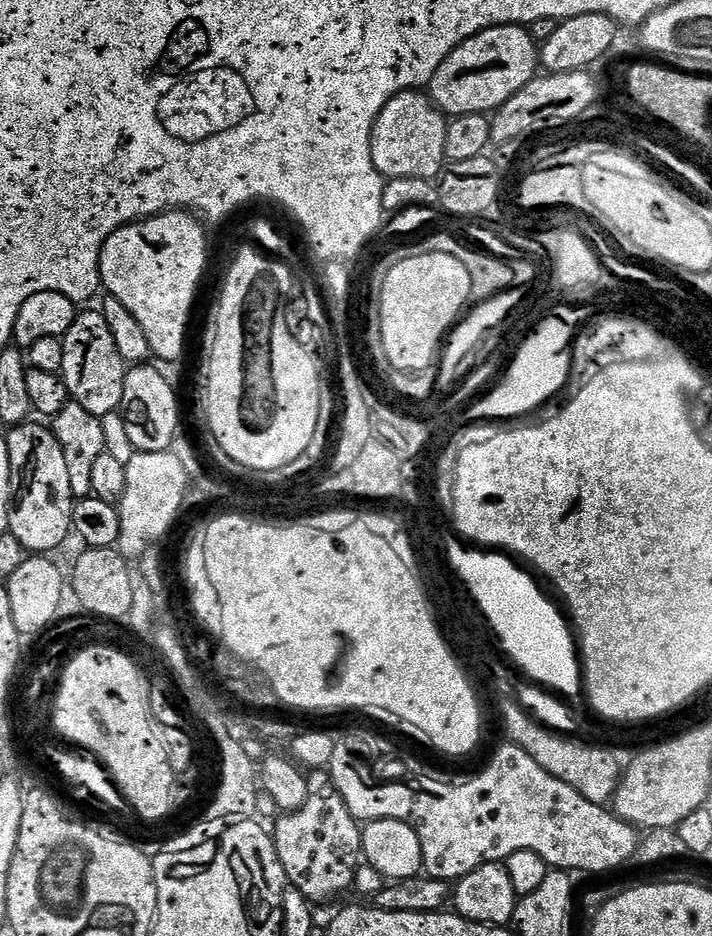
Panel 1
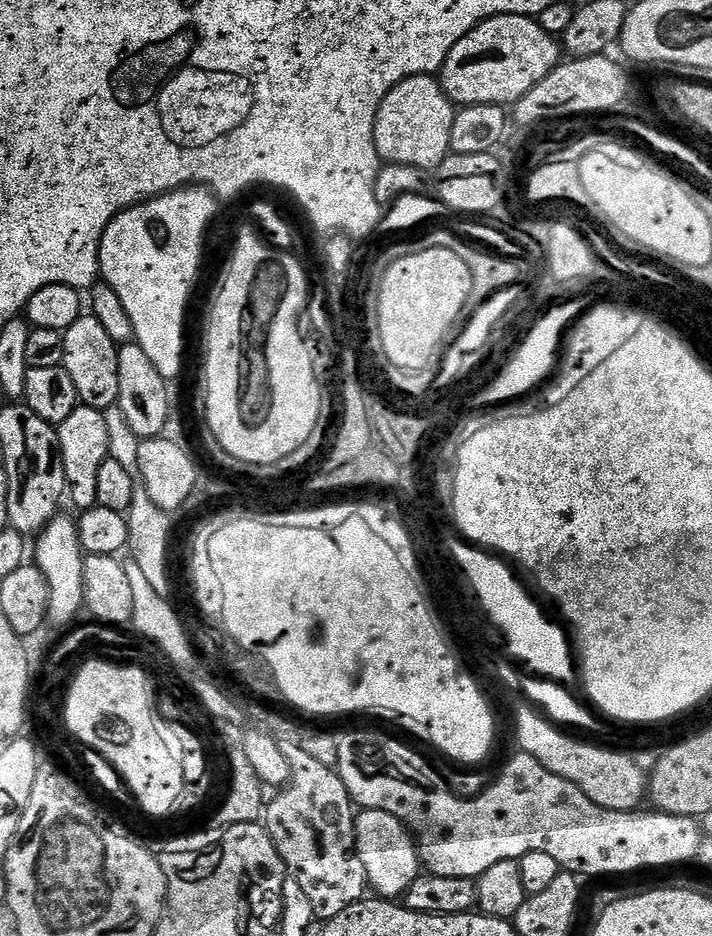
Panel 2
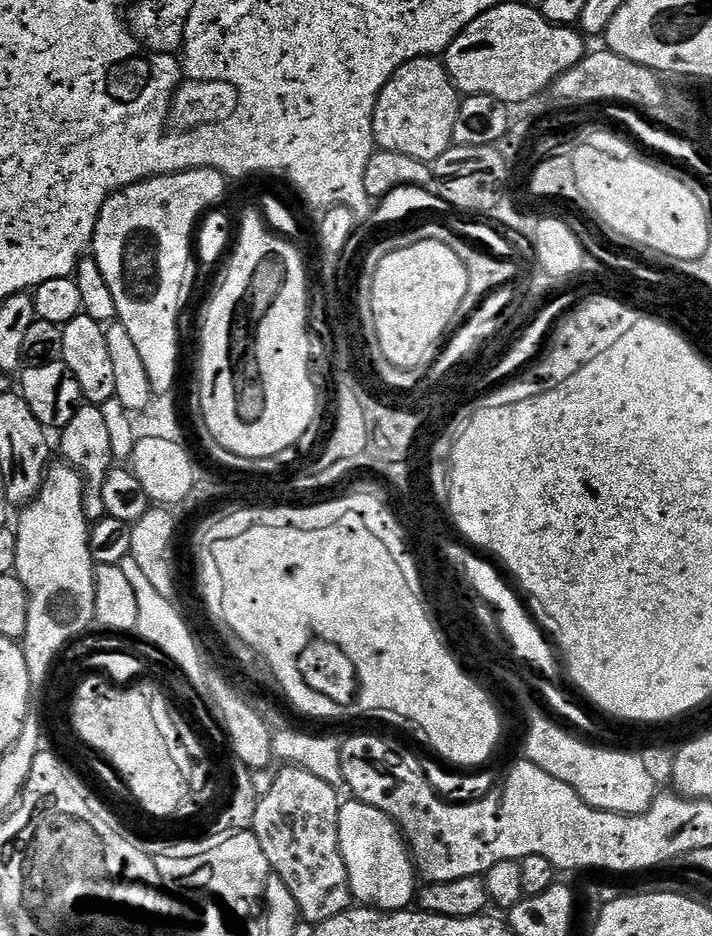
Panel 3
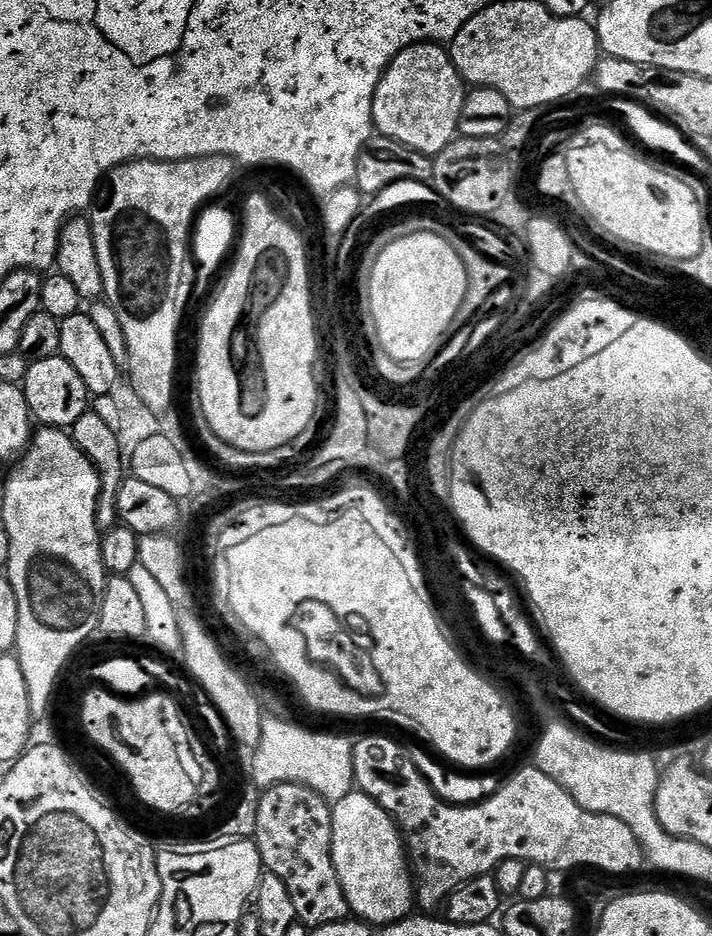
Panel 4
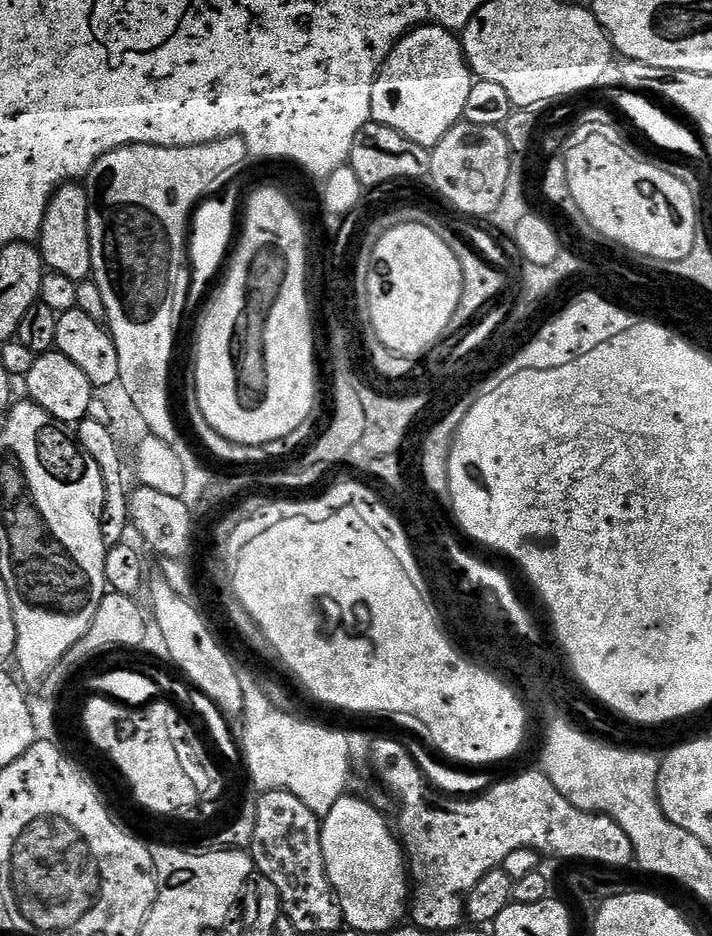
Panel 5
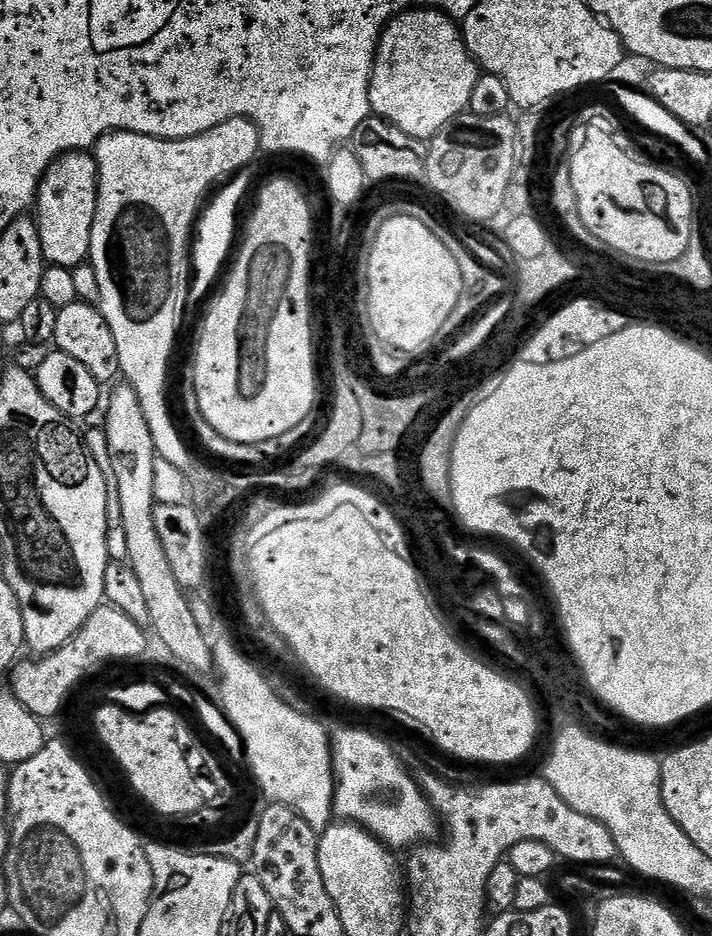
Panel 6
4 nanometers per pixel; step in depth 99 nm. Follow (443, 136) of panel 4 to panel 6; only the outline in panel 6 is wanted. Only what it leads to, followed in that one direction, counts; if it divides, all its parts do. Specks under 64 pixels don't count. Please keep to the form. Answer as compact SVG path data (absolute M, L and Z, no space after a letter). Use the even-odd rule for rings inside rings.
M410 8L393 16L380 36L376 61L372 63L368 102L375 115L398 126L398 130L406 130L406 134L427 142L455 116L463 116L468 112L470 94L480 75L482 69L468 52L461 25L453 17L447 16L445 12L437 12L434 8Z

